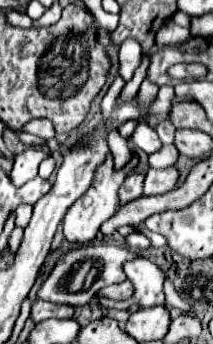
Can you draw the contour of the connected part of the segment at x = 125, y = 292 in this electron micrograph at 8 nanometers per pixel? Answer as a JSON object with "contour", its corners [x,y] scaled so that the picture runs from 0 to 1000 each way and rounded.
{"contour":[[[587,814],[587,820],[559,820],[559,826],[493,831],[455,849],[446,866],[465,866],[465,860],[512,866],[512,872],[596,872],[596,866],[624,860],[624,826],[606,814]]]}

